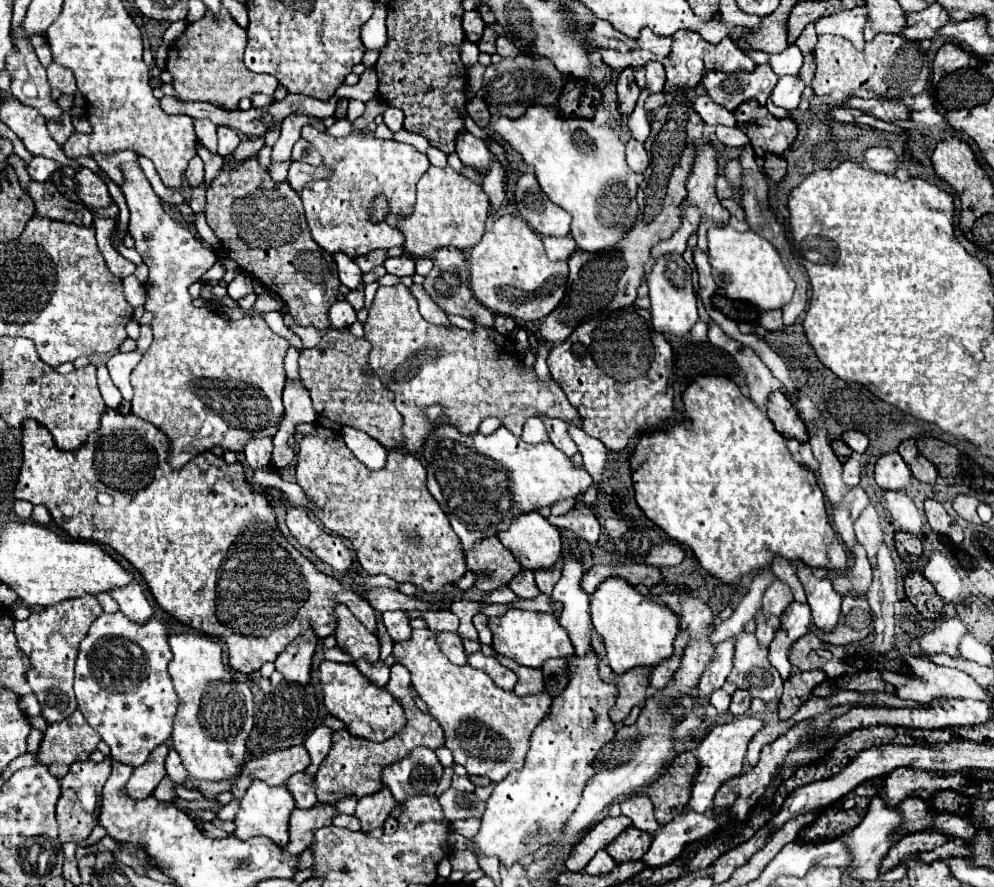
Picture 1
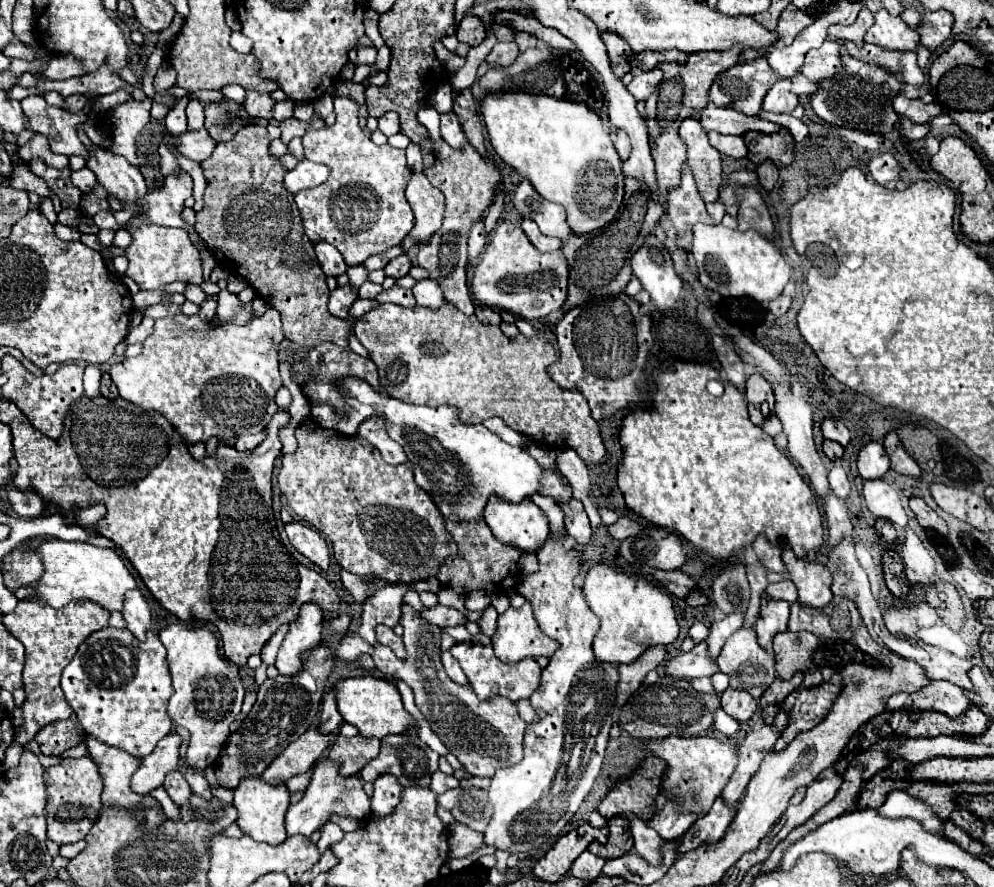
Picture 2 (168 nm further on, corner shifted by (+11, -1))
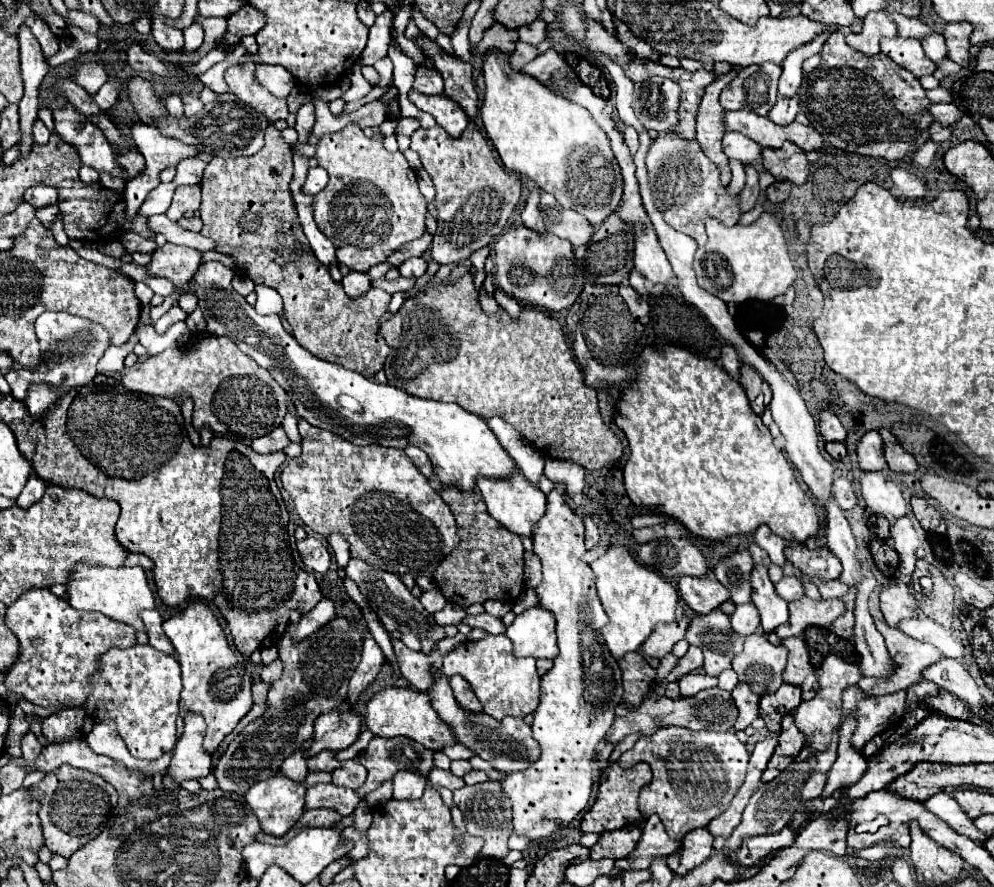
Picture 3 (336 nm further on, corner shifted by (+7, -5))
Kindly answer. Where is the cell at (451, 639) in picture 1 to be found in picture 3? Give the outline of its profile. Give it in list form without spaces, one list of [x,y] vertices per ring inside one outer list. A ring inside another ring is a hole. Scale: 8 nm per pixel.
[[[452,677],[452,679],[450,679],[450,685],[452,685],[454,697],[456,697],[456,701],[460,703],[460,707],[464,707],[464,709],[468,709],[468,711],[482,711],[482,705],[480,705],[478,697],[474,695],[472,687],[468,687],[468,681],[466,681],[466,679]]]

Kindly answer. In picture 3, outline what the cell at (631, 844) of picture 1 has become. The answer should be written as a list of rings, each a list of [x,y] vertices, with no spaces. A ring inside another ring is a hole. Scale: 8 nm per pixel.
[[[628,825],[628,827],[616,829],[616,831],[606,831],[600,835],[600,841],[592,847],[590,859],[628,857],[634,851],[640,835],[642,835],[642,829],[638,825]]]

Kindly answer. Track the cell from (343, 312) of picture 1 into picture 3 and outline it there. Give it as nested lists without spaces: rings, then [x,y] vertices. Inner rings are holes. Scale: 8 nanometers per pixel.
[[[350,271],[344,279],[342,279],[342,287],[346,291],[346,295],[350,299],[358,299],[360,295],[364,295],[370,289],[370,277],[366,273],[358,273],[358,271]]]

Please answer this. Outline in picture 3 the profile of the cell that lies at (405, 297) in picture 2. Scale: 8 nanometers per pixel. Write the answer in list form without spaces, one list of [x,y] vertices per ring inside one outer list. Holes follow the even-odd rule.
[[[272,125],[266,129],[264,135],[264,147],[260,153],[250,157],[236,157],[236,159],[222,159],[212,157],[206,165],[206,171],[202,175],[200,187],[202,187],[202,235],[210,237],[216,243],[218,253],[226,253],[236,259],[238,273],[250,277],[256,285],[268,285],[274,291],[280,293],[284,301],[284,315],[288,323],[292,325],[294,339],[308,349],[312,355],[338,363],[346,369],[358,371],[366,375],[368,379],[374,377],[376,371],[382,369],[386,355],[390,353],[388,345],[378,333],[378,321],[388,309],[388,303],[392,299],[390,293],[384,289],[370,289],[360,299],[348,299],[342,285],[336,283],[330,277],[330,271],[314,257],[314,251],[308,245],[308,239],[300,227],[296,203],[292,199],[290,191],[290,179],[292,179],[292,147],[282,139],[280,131],[276,131]]]

